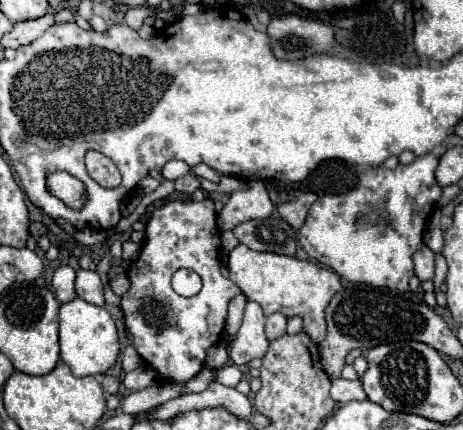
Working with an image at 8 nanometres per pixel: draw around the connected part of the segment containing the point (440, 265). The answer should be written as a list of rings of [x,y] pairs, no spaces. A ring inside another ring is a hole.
[[[435,254],[435,278],[433,278],[435,292],[439,292],[439,286],[445,280],[445,274],[447,274],[447,262],[445,262],[443,254]]]

